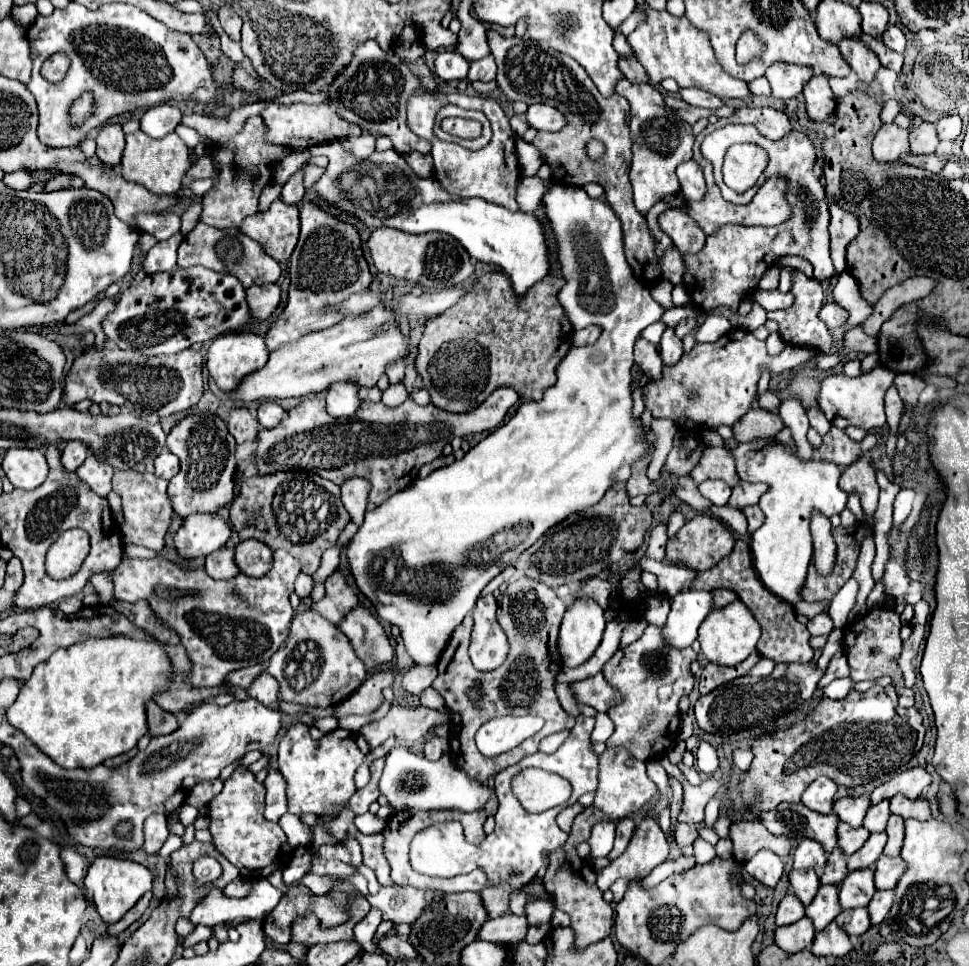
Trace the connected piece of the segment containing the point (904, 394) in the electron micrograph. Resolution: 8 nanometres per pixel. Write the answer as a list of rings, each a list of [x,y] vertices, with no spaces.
[[[898,373],[894,379],[900,398],[904,400],[907,406],[916,406],[918,396],[924,390],[924,382],[918,376],[912,376],[910,373]]]

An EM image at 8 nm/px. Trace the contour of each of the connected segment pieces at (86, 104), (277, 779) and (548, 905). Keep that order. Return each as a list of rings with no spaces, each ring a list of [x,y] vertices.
[[[84,94],[82,98],[78,98],[72,104],[72,122],[82,124],[86,120],[86,116],[90,114],[90,110],[92,110],[92,98],[90,98],[90,94]]]
[[[266,766],[266,820],[278,822],[282,814],[286,814],[286,778],[280,774],[278,768]]]
[[[528,900],[526,902],[526,918],[532,926],[542,924],[542,922],[550,922],[552,918],[552,910],[554,910],[554,902],[552,900]]]

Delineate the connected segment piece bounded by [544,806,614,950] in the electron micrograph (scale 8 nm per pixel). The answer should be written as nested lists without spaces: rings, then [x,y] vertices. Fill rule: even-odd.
[[[588,806],[582,814],[578,814],[576,820],[574,820],[574,826],[572,826],[572,832],[568,836],[566,846],[562,846],[562,850],[554,850],[554,856],[550,856],[550,866],[548,866],[546,876],[544,876],[544,886],[546,886],[548,894],[554,898],[556,908],[564,910],[572,918],[570,926],[574,930],[574,946],[578,950],[582,950],[582,948],[586,948],[586,946],[590,946],[598,940],[604,940],[612,930],[614,910],[602,898],[602,892],[596,886],[596,874],[594,874],[590,862],[578,858],[578,854],[574,850],[574,846],[578,842],[588,840],[590,828],[600,820],[610,820],[610,818],[606,818],[606,814],[602,814],[600,810],[594,810],[594,806]]]

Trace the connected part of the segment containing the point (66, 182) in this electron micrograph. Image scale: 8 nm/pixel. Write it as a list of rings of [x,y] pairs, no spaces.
[[[56,174],[54,178],[50,178],[46,182],[46,192],[54,192],[54,190],[64,190],[64,188],[80,188],[84,186],[84,182],[78,176],[72,174]]]

